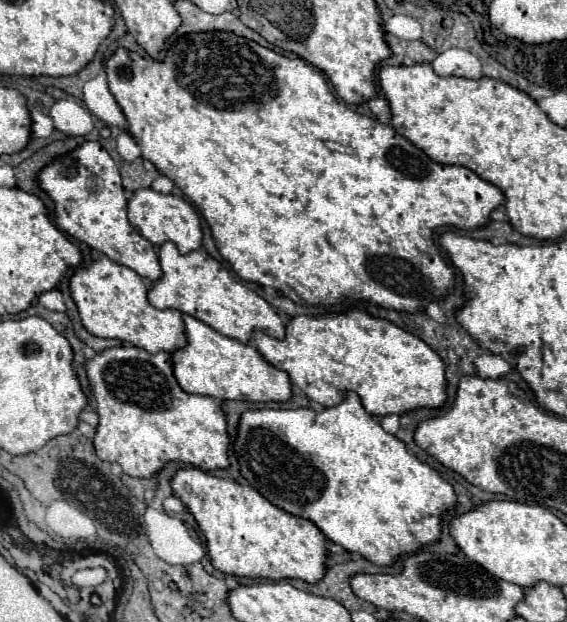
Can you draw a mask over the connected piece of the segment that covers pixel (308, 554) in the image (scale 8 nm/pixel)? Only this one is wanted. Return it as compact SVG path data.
M180 469L176 477L172 479L174 495L188 507L188 511L194 515L198 527L202 529L206 543L208 543L208 557L212 559L212 565L226 573L236 577L250 577L250 579L300 579L306 583L318 583L322 581L322 575L326 575L326 559L328 559L328 547L324 533L308 519L294 517L276 505L272 505L268 499L264 499L254 487L240 485L230 479L220 479L214 475L208 475L202 469Z

